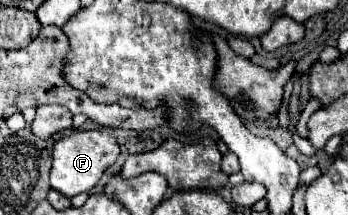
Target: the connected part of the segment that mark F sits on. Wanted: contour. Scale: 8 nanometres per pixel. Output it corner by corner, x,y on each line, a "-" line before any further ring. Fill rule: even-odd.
81,130
59,140
53,146
53,168
51,168
51,188
73,198
81,192
89,192
103,176
103,172
115,164
119,156
119,142
105,130

